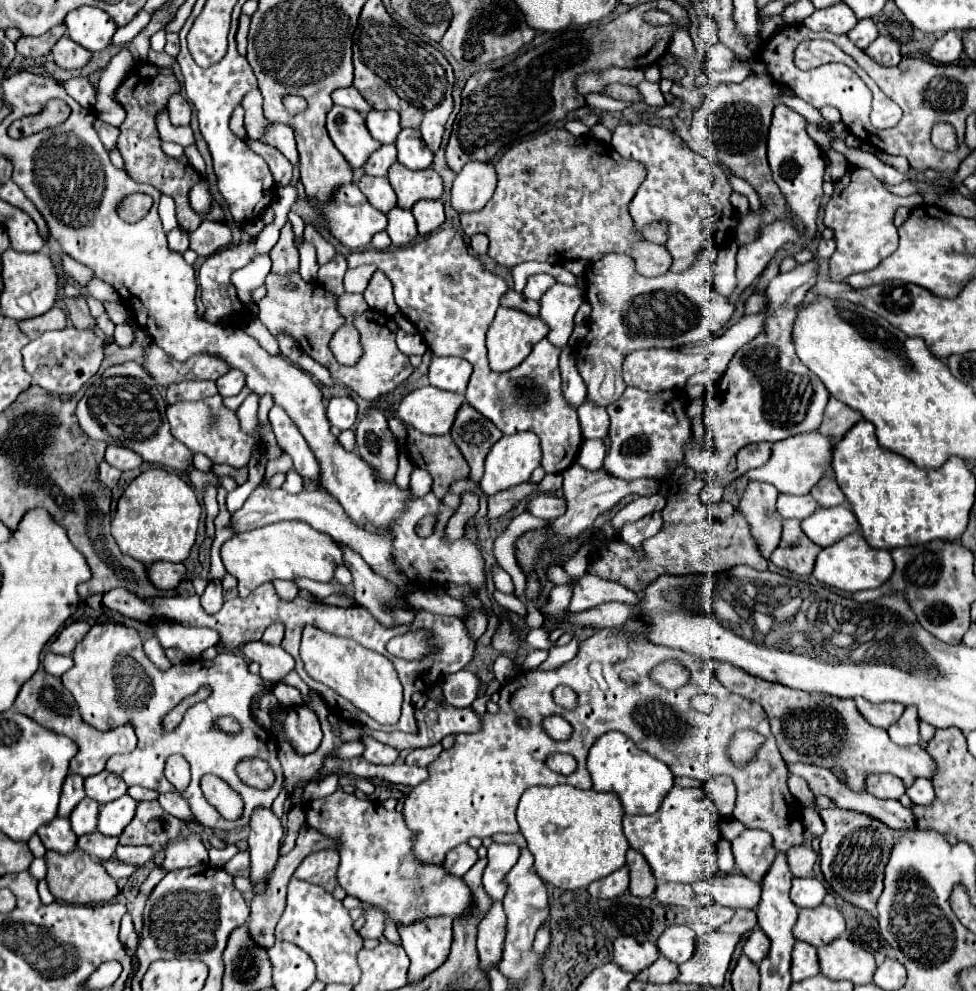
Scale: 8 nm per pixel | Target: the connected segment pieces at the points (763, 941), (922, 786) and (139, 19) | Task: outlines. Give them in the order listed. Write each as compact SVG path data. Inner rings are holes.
M756 928L756 930L750 934L750 938L746 940L746 944L744 944L744 954L746 954L754 964L760 964L762 958L768 954L768 950L770 950L770 940L768 940L768 936L766 936L760 928Z
M916 778L914 784L906 790L914 804L930 804L934 800L934 788L930 778Z
M140 10L140 16L136 16L136 20L132 20L132 24L126 24L124 28L116 30L116 34L112 36L112 46L126 46L148 22L150 22L150 16L144 10Z

